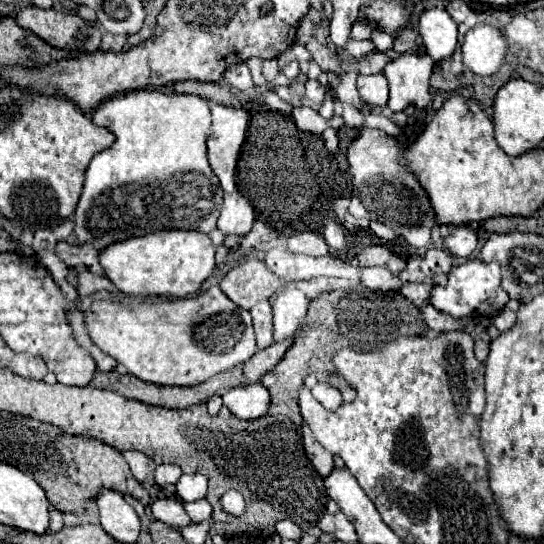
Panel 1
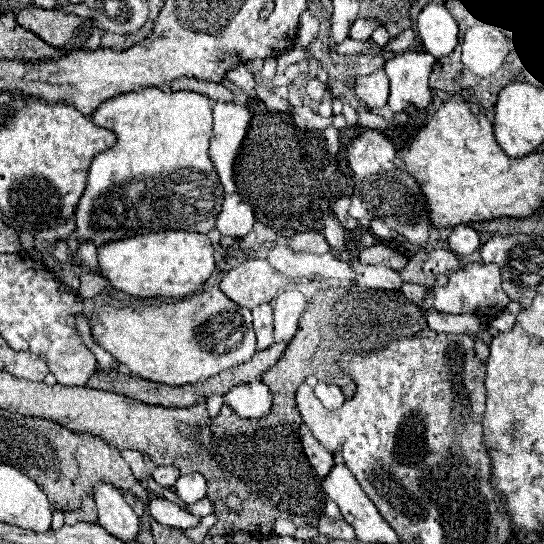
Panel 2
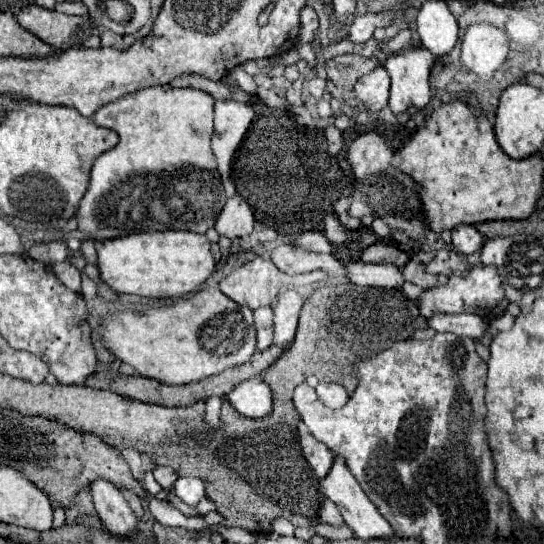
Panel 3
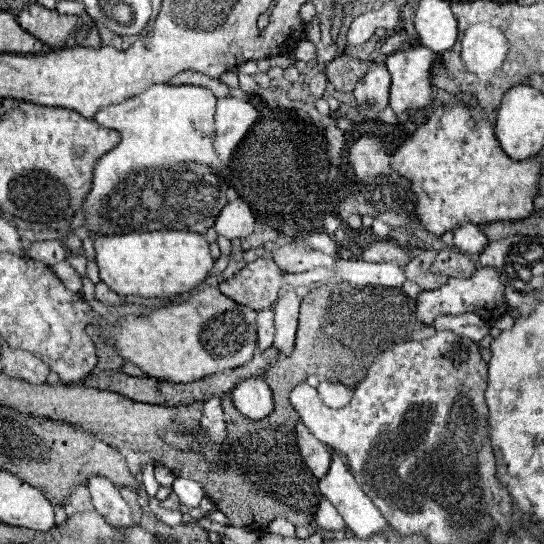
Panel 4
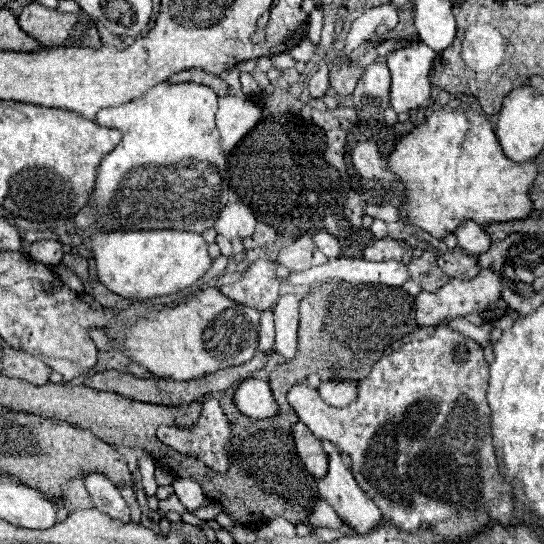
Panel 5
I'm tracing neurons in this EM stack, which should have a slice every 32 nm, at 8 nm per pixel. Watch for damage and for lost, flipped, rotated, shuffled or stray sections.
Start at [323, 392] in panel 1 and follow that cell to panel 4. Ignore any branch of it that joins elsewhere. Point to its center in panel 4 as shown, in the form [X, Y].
[335, 395]

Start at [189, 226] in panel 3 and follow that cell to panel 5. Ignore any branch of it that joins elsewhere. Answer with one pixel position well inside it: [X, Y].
[169, 172]

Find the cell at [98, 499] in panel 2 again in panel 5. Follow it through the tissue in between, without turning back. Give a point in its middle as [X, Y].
[106, 496]

